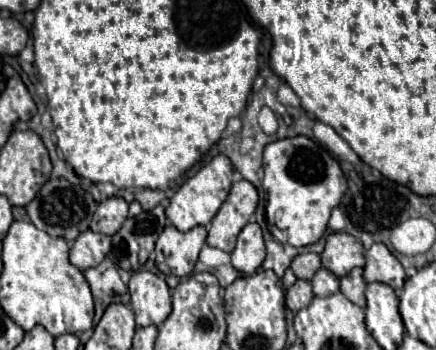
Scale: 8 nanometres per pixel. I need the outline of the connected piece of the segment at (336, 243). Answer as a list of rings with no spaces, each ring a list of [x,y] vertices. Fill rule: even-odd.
[[[330,233],[322,251],[322,265],[336,277],[344,277],[354,267],[364,267],[364,247],[348,233]]]

